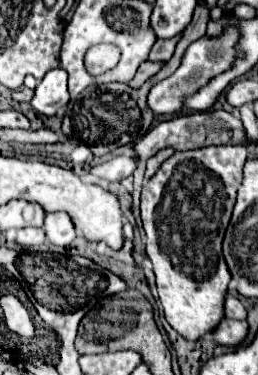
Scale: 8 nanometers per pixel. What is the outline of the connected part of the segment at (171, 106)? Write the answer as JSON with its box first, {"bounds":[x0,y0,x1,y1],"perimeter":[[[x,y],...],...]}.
{"bounds":[146,26,238,114],"perimeter":[[[228,26],[220,38],[200,38],[198,42],[190,44],[186,48],[184,56],[182,56],[182,64],[178,66],[178,70],[170,78],[158,82],[148,92],[148,98],[146,98],[148,108],[154,114],[178,112],[182,108],[182,100],[188,94],[194,94],[198,88],[202,88],[208,82],[208,78],[212,78],[212,76],[216,76],[216,74],[220,74],[220,72],[224,72],[224,70],[228,70],[232,66],[232,54],[234,54],[232,46],[234,46],[236,38],[238,38],[238,32],[234,30],[234,26]]]}

